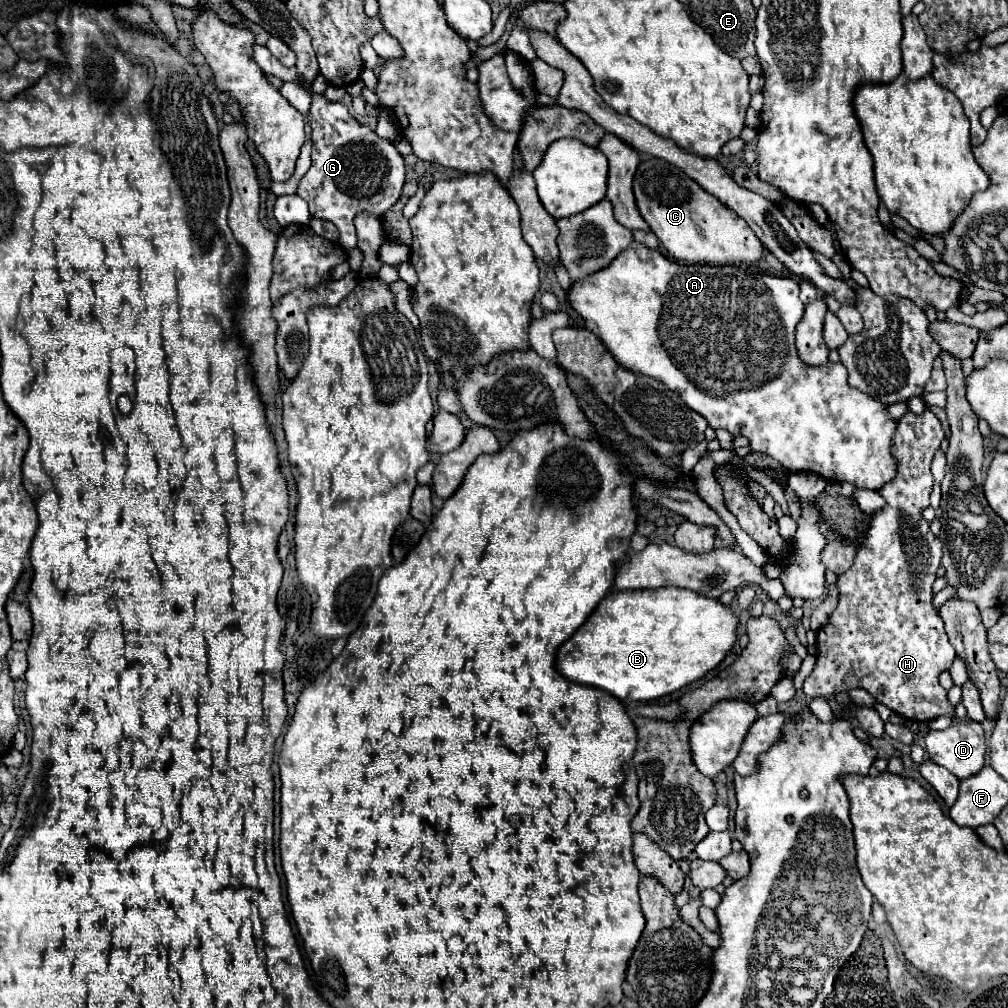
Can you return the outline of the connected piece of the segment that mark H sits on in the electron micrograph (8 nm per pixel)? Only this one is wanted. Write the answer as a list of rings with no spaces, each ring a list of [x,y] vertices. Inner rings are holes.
[[[926,406],[922,414],[906,412],[896,422],[892,456],[896,456],[898,470],[894,480],[880,488],[886,504],[870,518],[870,528],[858,546],[852,568],[838,576],[838,606],[830,614],[828,624],[818,630],[818,660],[812,674],[804,680],[802,690],[806,696],[832,696],[852,688],[864,688],[876,698],[876,702],[886,704],[892,712],[908,720],[930,722],[942,714],[954,716],[954,708],[948,704],[946,690],[940,686],[938,676],[952,666],[956,652],[948,642],[938,610],[932,608],[932,582],[940,568],[942,542],[930,532],[928,522],[922,518],[922,510],[928,506],[928,496],[934,486],[930,464],[942,440],[942,424],[930,406]]]

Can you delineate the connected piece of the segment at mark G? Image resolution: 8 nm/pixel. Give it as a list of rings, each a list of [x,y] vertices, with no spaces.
[[[254,46],[254,60],[264,74],[278,76],[282,82],[294,82],[310,92],[312,104],[308,116],[312,140],[312,166],[300,178],[296,194],[308,202],[312,218],[328,220],[340,230],[340,244],[344,248],[356,248],[354,216],[360,212],[368,212],[372,216],[382,218],[388,208],[392,208],[392,204],[396,204],[396,200],[400,198],[406,176],[402,156],[398,154],[392,142],[382,142],[374,130],[370,130],[366,124],[360,124],[344,104],[330,102],[324,94],[312,92],[312,88],[300,80],[296,66],[282,66],[268,52],[266,46]]]

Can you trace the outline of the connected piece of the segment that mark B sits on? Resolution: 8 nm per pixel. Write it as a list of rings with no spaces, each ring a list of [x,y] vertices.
[[[684,588],[628,590],[606,596],[586,626],[582,626],[558,650],[558,670],[576,684],[594,686],[620,700],[648,702],[672,694],[714,670],[736,644],[738,616],[718,600],[698,596]]]

